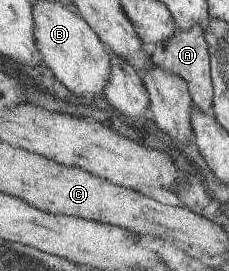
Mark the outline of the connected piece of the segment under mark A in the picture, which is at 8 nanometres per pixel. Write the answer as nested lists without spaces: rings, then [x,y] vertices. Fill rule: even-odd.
[[[194,24],[188,30],[180,30],[175,27],[172,36],[164,40],[162,44],[156,42],[155,48],[150,56],[152,63],[160,70],[172,72],[176,76],[185,79],[188,84],[189,95],[192,98],[193,106],[198,106],[202,112],[211,111],[213,100],[212,72],[209,70],[209,50],[202,26]]]

